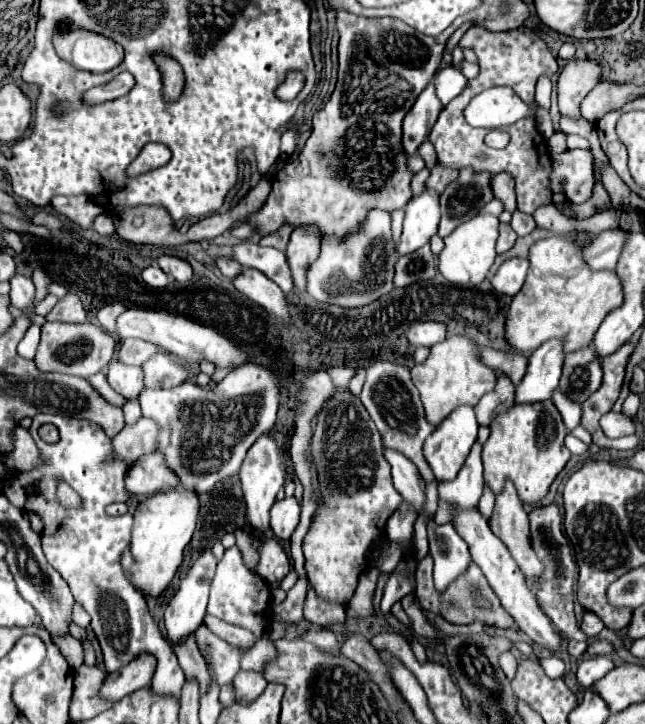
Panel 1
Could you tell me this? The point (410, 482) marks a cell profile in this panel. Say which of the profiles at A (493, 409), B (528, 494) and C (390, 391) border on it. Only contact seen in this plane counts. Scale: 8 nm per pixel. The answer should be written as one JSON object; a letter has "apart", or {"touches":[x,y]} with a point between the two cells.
{"A":"apart","B":"apart","C":{"touches":[408,459]}}

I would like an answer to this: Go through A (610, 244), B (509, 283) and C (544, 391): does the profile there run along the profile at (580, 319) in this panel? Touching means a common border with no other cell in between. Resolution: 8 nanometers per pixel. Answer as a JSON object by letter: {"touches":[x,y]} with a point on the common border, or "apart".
{"A":{"touches":[589,263]},"B":{"touches":[525,277]},"C":{"touches":[549,339]}}

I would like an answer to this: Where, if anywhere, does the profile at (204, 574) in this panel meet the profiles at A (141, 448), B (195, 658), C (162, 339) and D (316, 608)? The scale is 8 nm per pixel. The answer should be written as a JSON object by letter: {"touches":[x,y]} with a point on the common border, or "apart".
{"A":"apart","B":{"touches":[185,640]},"C":"apart","D":"apart"}

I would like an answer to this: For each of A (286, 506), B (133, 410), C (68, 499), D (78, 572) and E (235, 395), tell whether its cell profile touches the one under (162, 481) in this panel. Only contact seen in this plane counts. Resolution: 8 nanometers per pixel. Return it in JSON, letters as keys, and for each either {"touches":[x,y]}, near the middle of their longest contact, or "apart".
{"A":"apart","B":"apart","C":"apart","D":{"touches":[126,484]},"E":{"touches":[169,464]}}

